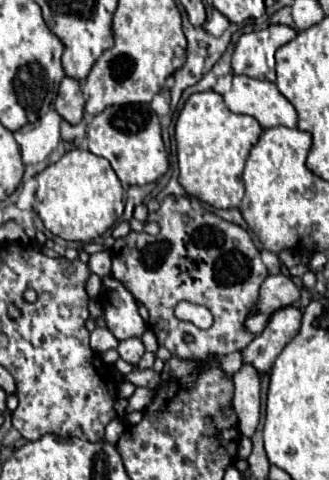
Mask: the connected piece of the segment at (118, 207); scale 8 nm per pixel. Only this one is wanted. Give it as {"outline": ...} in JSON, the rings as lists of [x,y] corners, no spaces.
{"outline":[[[73,149],[65,153],[57,163],[49,165],[37,175],[39,187],[35,193],[35,211],[39,213],[43,225],[57,237],[67,239],[67,241],[83,241],[89,243],[97,237],[101,237],[105,231],[117,223],[117,220],[123,215],[125,208],[125,192],[122,188],[121,181],[117,179],[115,171],[111,169],[109,161],[103,157],[93,155],[91,151],[85,149]]]}

